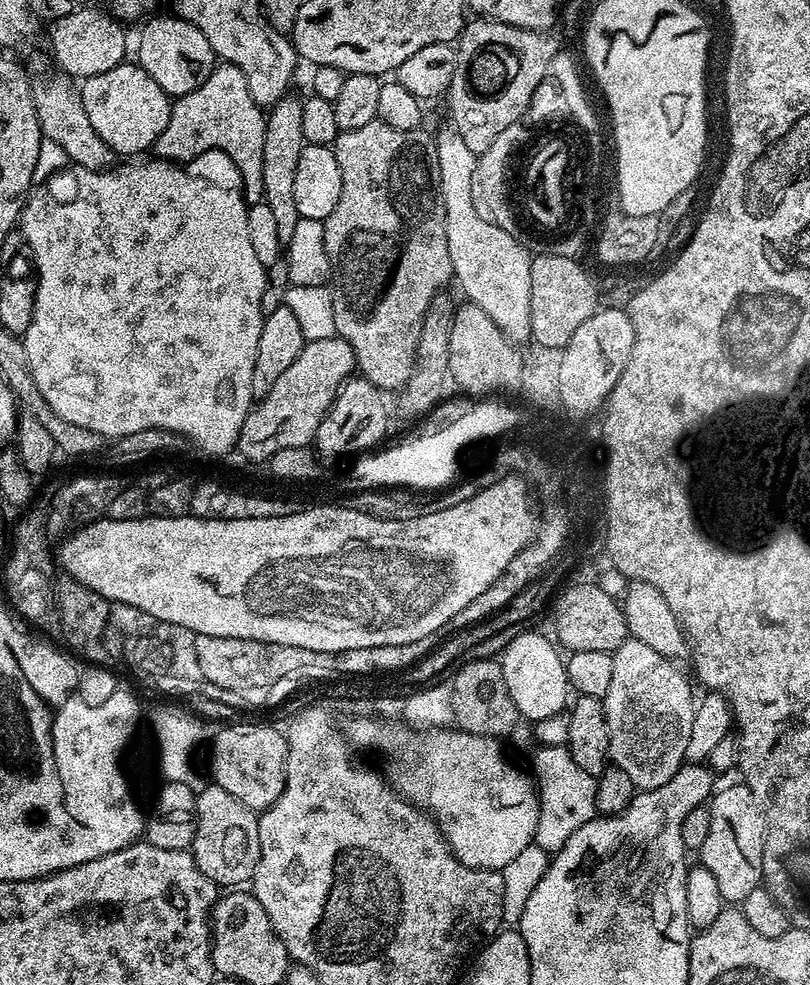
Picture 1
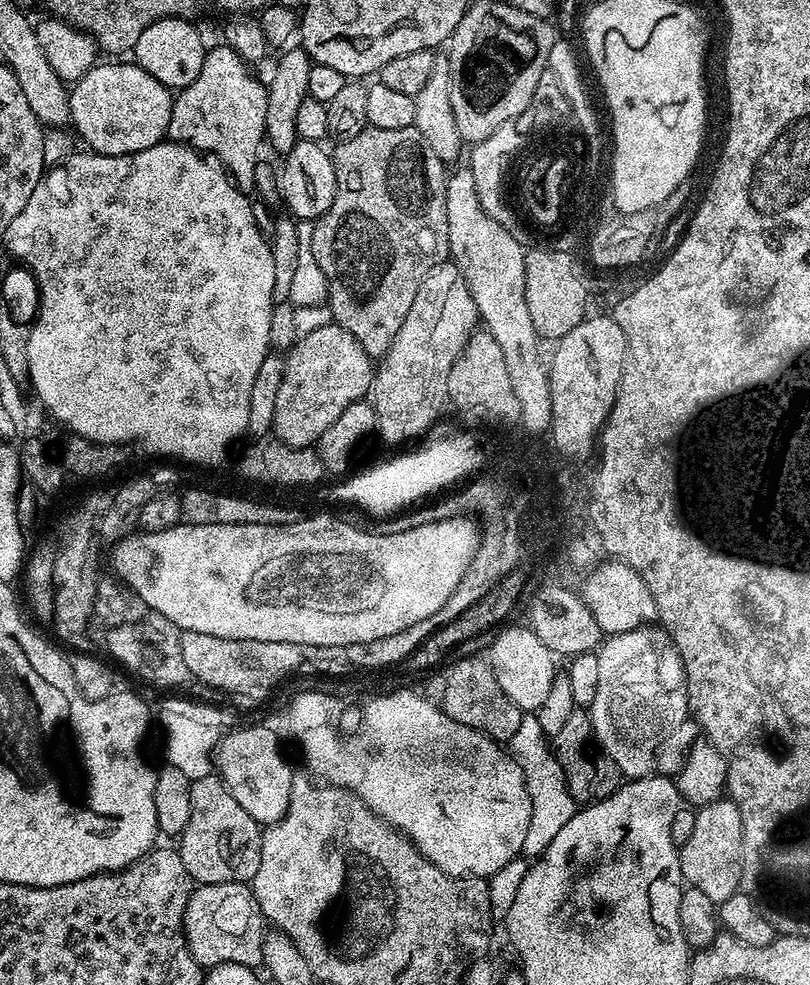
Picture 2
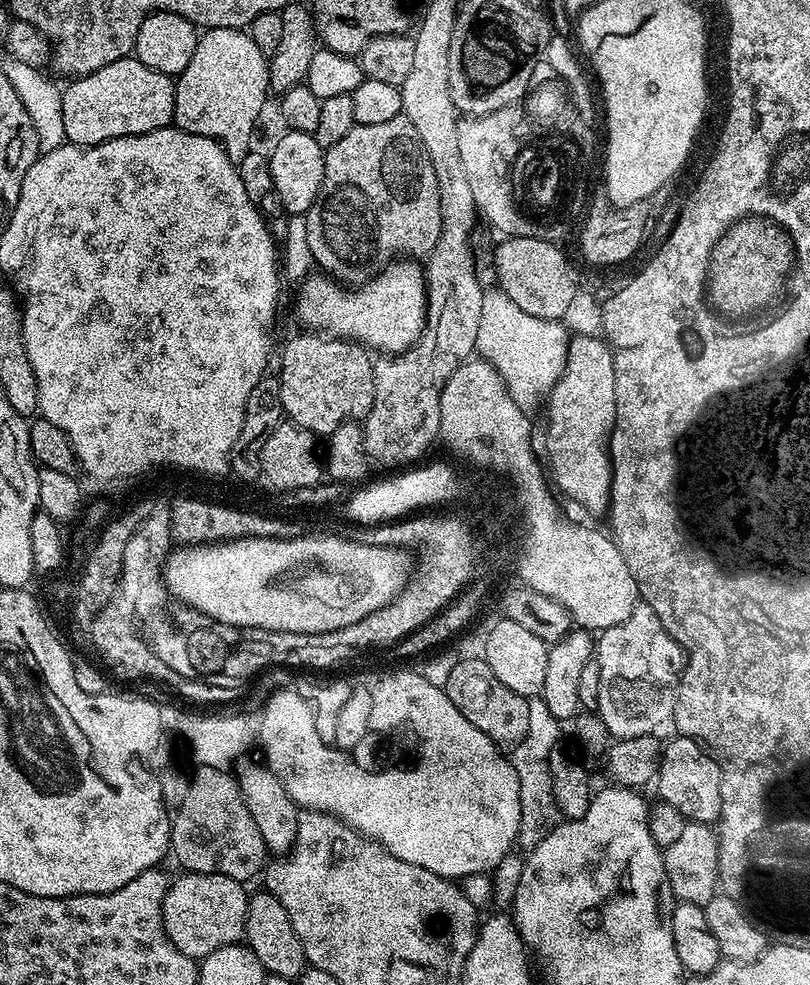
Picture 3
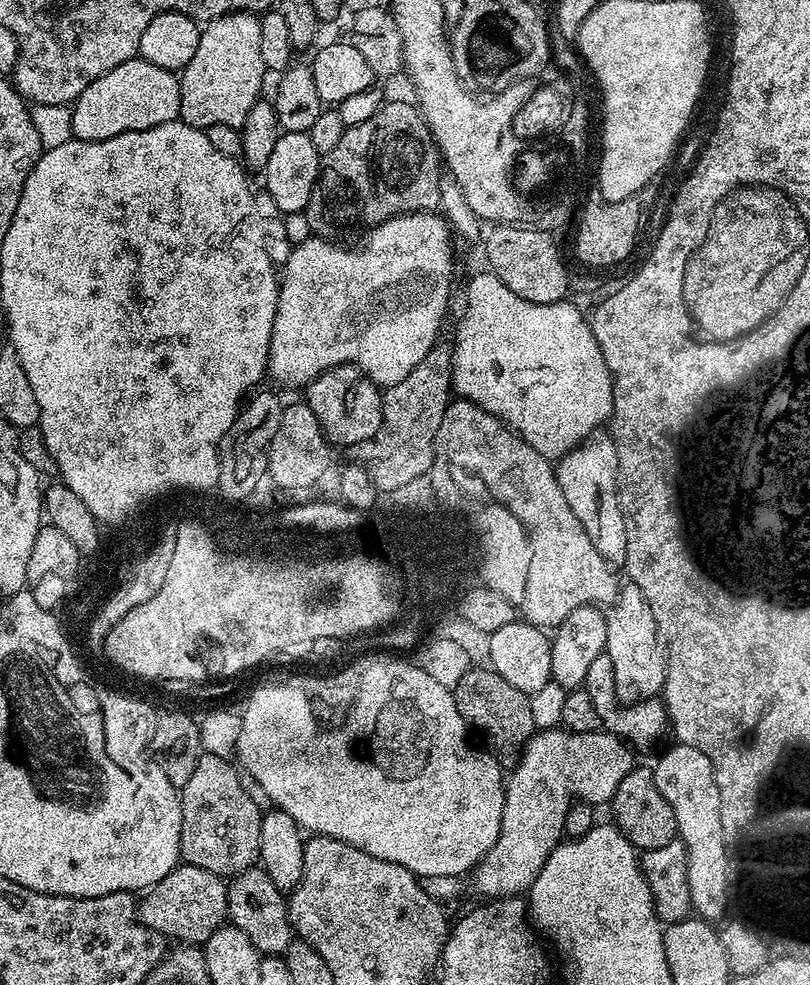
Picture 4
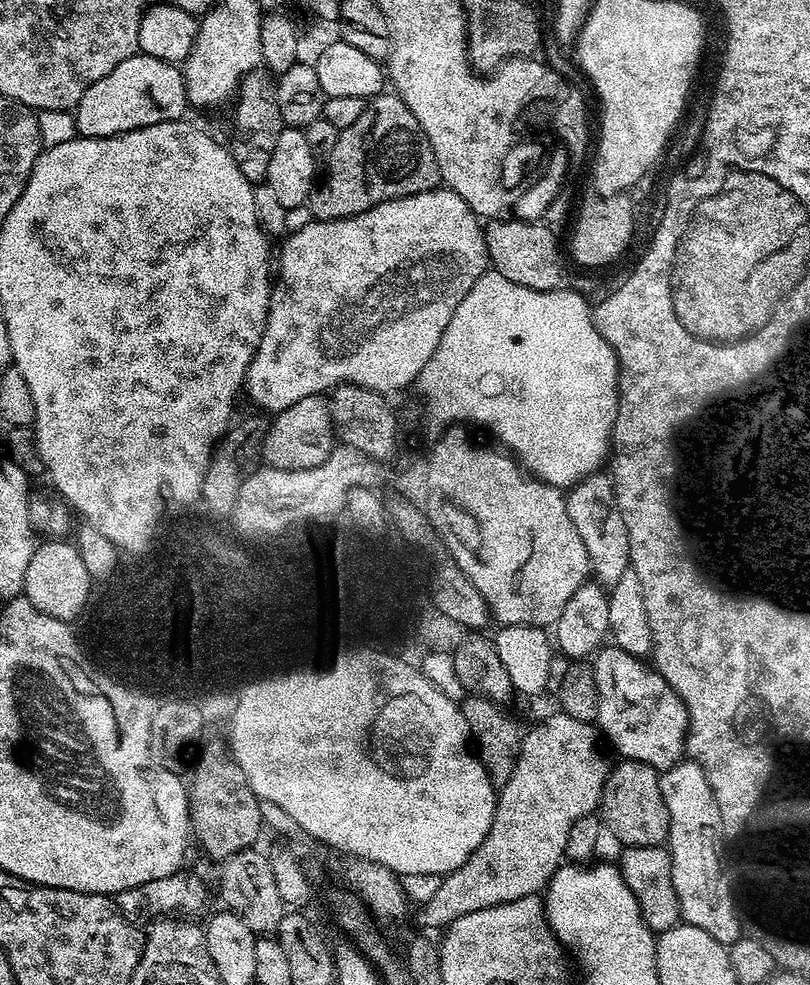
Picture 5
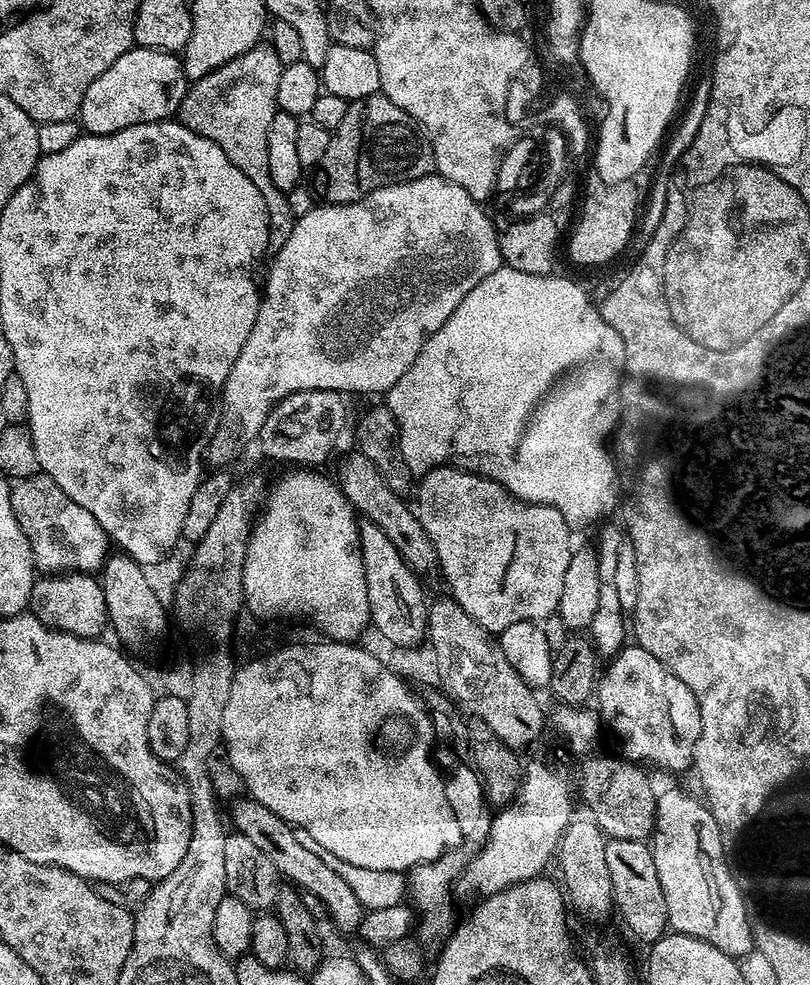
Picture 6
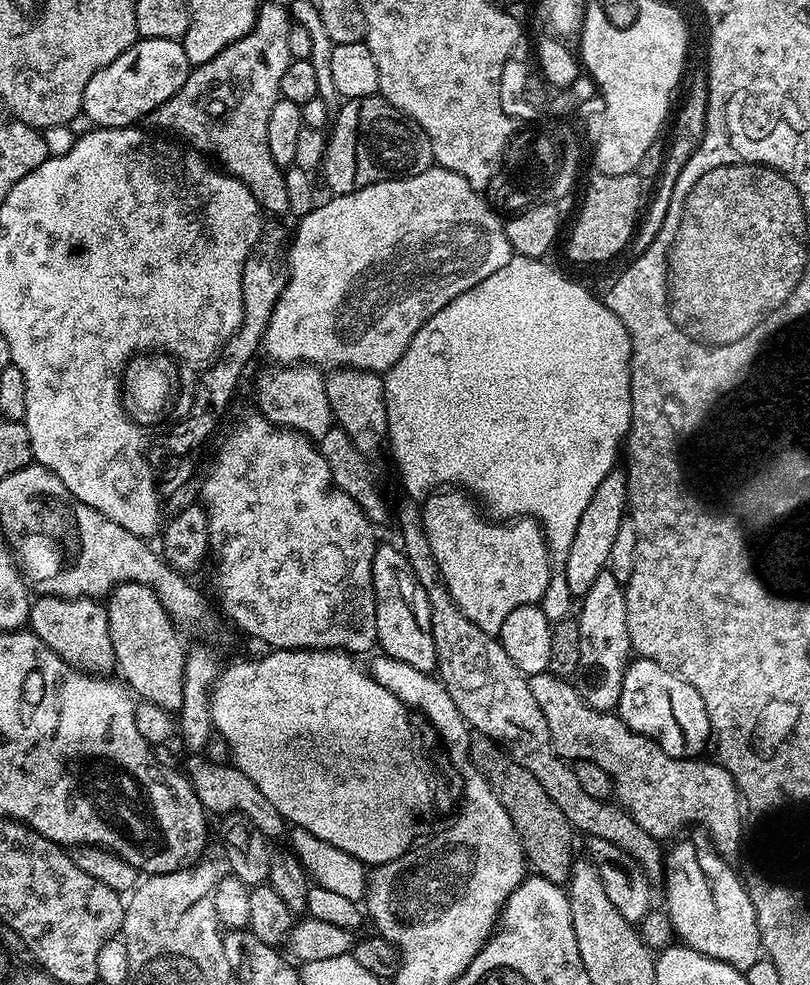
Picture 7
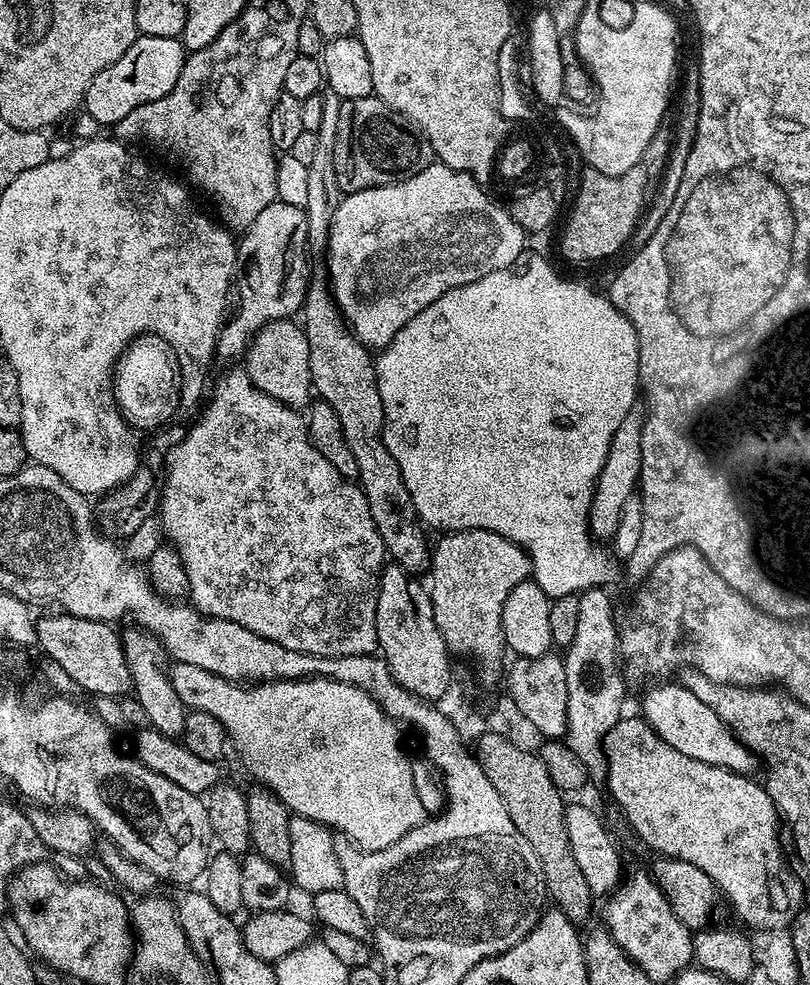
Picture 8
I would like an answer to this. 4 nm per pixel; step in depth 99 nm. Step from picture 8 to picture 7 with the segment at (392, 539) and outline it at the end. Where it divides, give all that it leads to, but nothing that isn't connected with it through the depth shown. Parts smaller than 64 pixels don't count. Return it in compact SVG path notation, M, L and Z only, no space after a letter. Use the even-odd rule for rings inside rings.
M333 368L325 375L326 396L330 398L333 421L358 446L363 456L375 458L388 439L388 415L384 376L361 368Z

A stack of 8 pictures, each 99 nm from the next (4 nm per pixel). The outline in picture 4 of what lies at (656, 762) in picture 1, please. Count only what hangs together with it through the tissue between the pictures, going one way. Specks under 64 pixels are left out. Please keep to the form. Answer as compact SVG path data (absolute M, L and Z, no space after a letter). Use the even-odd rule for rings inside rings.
M630 582L619 585L616 600L606 612L606 654L614 666L616 698L621 705L636 704L639 700L651 700L661 695L664 686L666 657L650 602Z

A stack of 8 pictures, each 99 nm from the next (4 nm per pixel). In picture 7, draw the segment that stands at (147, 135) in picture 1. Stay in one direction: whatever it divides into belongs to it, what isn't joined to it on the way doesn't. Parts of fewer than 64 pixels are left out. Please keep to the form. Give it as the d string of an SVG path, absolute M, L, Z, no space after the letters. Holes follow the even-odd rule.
M166 38L137 39L131 44L110 66L98 70L90 82L86 82L86 94L84 95L83 115L89 116L91 122L97 128L127 128L140 122L140 119L151 117L152 112L162 102L166 102L179 90L182 82L186 82L190 65L186 58L186 50L180 40L167 40Z

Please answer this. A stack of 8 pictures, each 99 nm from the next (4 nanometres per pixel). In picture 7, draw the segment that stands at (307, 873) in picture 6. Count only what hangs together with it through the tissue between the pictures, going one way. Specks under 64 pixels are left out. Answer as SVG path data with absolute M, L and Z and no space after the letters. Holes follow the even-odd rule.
M200 754L193 755L191 759L192 761L189 762L188 769L186 769L188 783L196 791L196 796L202 802L205 813L237 812L242 814L265 838L282 835L284 828L286 832L284 817L278 814L278 810L274 810L274 806L270 806L270 801L262 795L262 790L258 790L258 786L254 786L254 782L250 782L250 778L246 778L242 769L228 762L215 764Z

